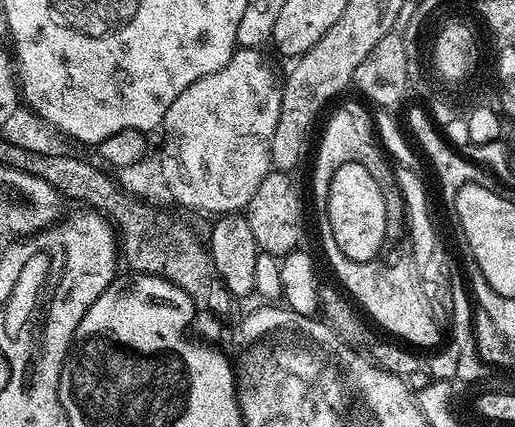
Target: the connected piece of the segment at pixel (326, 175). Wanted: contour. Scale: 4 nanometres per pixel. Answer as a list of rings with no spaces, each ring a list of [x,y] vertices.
[[[340,109],[324,125],[324,134],[320,137],[320,146],[316,149],[316,166],[312,169],[312,185],[310,191],[314,195],[327,198],[328,184],[332,182],[332,173],[339,165],[346,163],[362,163],[370,175],[380,185],[385,199],[391,198],[394,193],[395,175],[393,166],[385,151],[378,144],[377,134],[374,132],[373,122],[360,109]]]

